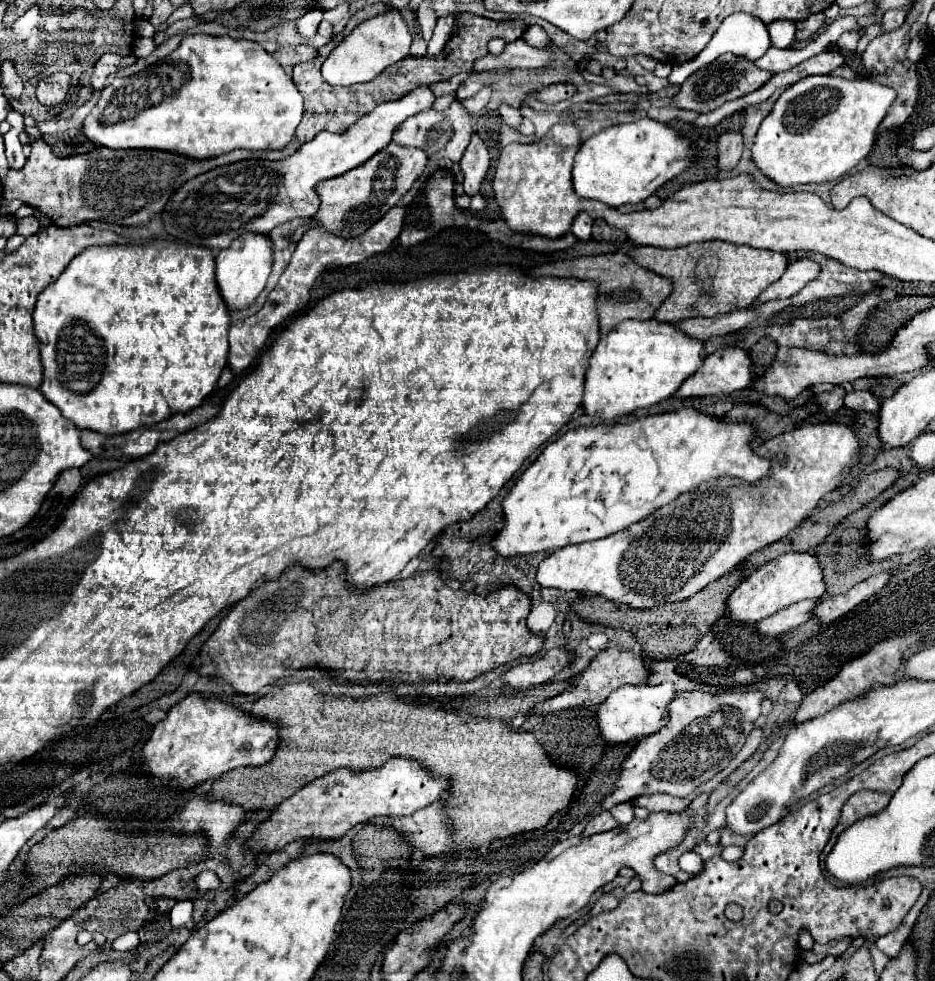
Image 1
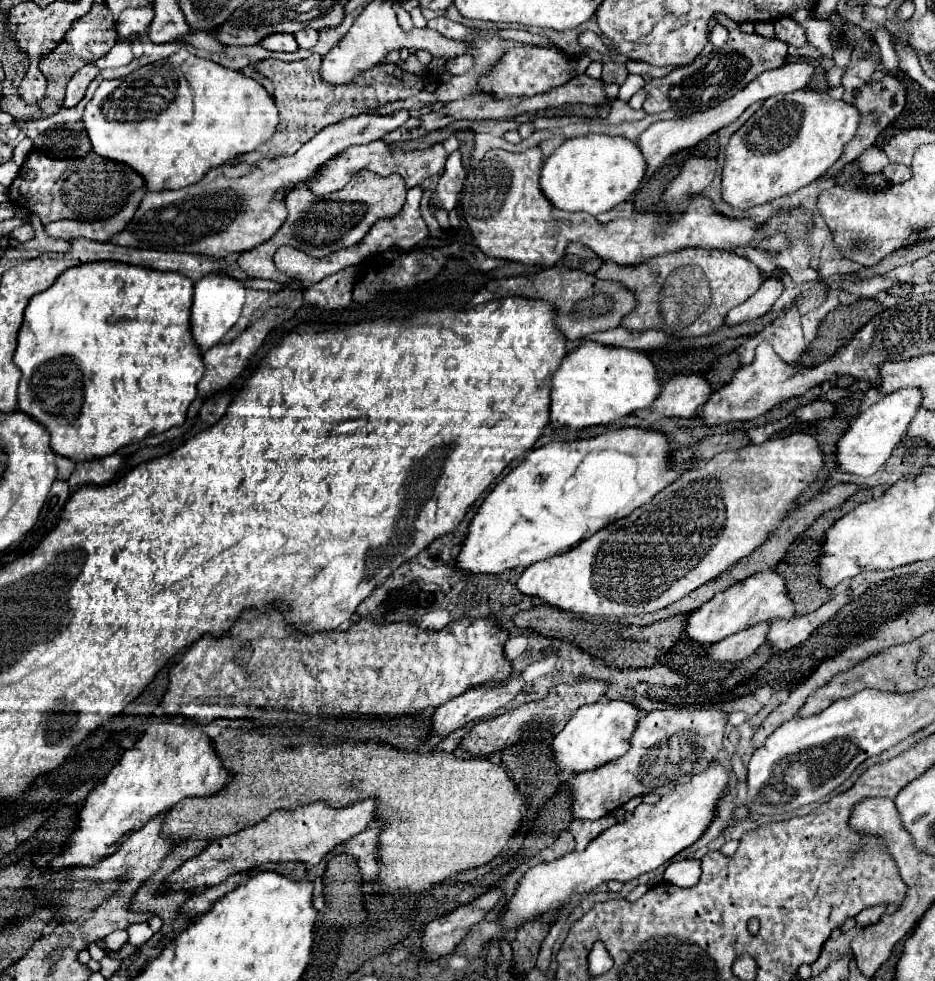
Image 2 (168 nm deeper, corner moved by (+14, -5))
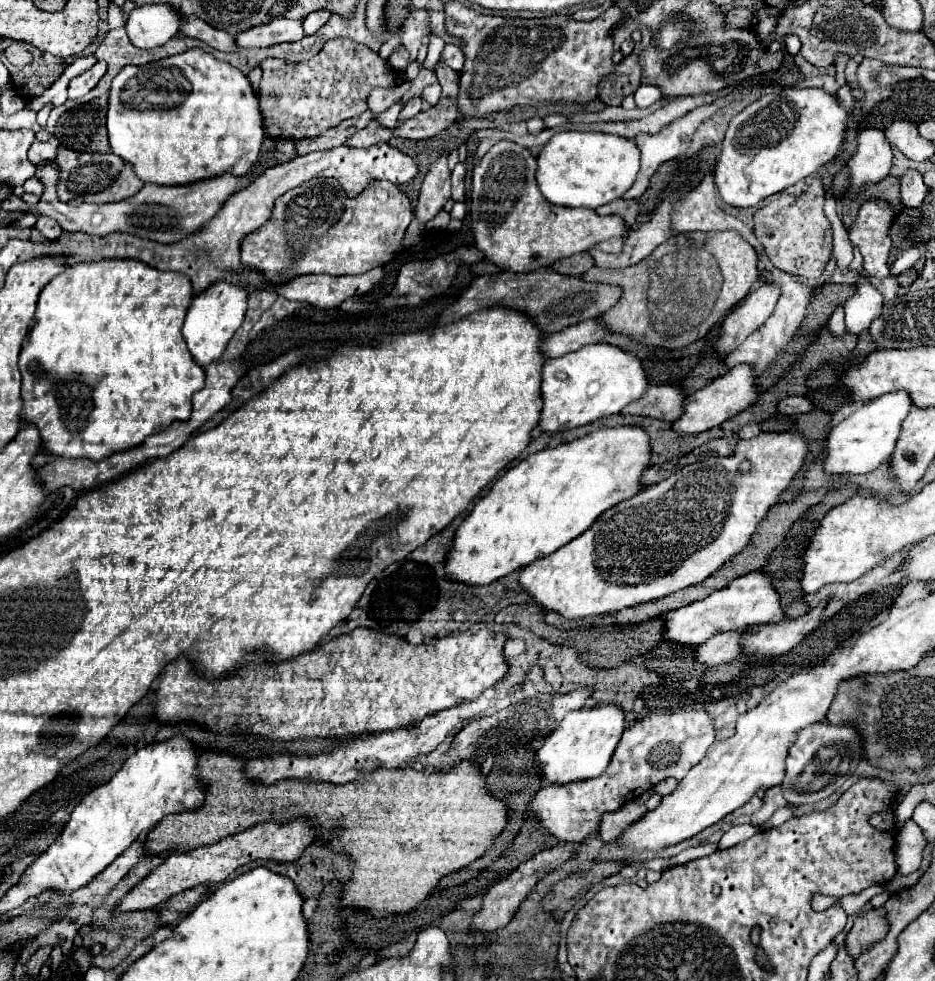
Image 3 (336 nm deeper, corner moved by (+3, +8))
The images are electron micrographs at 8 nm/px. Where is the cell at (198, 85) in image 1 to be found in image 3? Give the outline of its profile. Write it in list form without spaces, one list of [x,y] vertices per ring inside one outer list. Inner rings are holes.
[[[199,48],[143,66],[125,66],[109,90],[107,130],[111,152],[131,164],[139,180],[165,186],[187,186],[223,174],[245,176],[259,158],[265,134],[259,102],[247,76]]]

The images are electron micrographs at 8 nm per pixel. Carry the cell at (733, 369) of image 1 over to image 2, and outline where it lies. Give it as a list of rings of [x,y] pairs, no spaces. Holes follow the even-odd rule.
[[[674,375],[650,411],[658,417],[692,417],[710,399],[712,385],[702,375]]]

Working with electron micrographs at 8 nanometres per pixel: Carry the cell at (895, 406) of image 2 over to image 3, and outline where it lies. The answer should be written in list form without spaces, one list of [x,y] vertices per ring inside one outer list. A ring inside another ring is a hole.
[[[889,392],[863,404],[857,412],[831,428],[825,444],[823,470],[827,474],[867,474],[887,462],[899,438],[901,422],[911,406],[907,392]]]

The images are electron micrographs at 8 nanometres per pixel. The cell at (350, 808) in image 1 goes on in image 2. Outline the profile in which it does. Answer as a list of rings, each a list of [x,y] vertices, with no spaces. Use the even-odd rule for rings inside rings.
[[[368,797],[364,801],[356,801],[356,805],[338,809],[330,807],[328,803],[310,803],[292,811],[272,811],[272,815],[268,815],[264,821],[244,831],[212,841],[208,849],[204,849],[194,859],[188,859],[180,869],[168,875],[168,887],[194,891],[198,887],[218,885],[228,875],[254,869],[268,861],[304,861],[310,865],[318,865],[328,851],[354,837],[356,833],[364,831],[368,823],[376,819],[378,803],[378,799]]]

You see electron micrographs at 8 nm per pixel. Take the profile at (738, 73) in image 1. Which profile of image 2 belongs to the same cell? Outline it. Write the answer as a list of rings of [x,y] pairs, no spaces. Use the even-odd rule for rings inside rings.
[[[716,15],[718,23],[722,23],[728,31],[728,43],[722,49],[714,49],[710,55],[696,59],[692,65],[678,67],[672,73],[668,73],[662,79],[650,79],[644,87],[648,89],[650,97],[644,101],[644,111],[648,115],[660,113],[660,111],[676,111],[678,117],[688,117],[698,111],[708,111],[710,107],[720,105],[722,101],[734,97],[738,91],[742,91],[750,81],[754,81],[762,71],[778,69],[786,63],[788,43],[780,39],[766,39],[758,33],[744,33],[740,31],[740,25],[728,19],[726,15]]]

